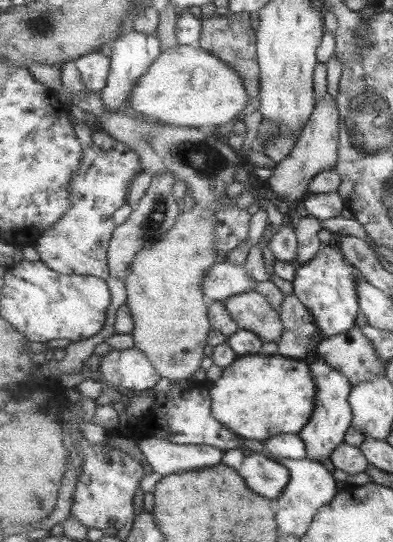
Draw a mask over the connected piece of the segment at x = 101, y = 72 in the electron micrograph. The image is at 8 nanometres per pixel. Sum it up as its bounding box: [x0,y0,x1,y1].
[76,50,111,93]

